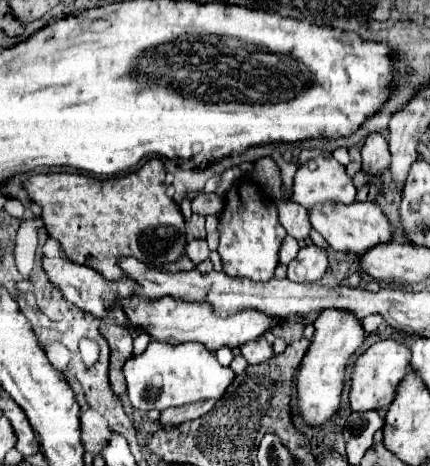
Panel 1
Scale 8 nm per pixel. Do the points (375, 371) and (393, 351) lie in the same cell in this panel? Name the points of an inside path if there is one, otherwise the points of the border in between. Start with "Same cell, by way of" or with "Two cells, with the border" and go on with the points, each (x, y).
Same cell, by way of (388, 365)

